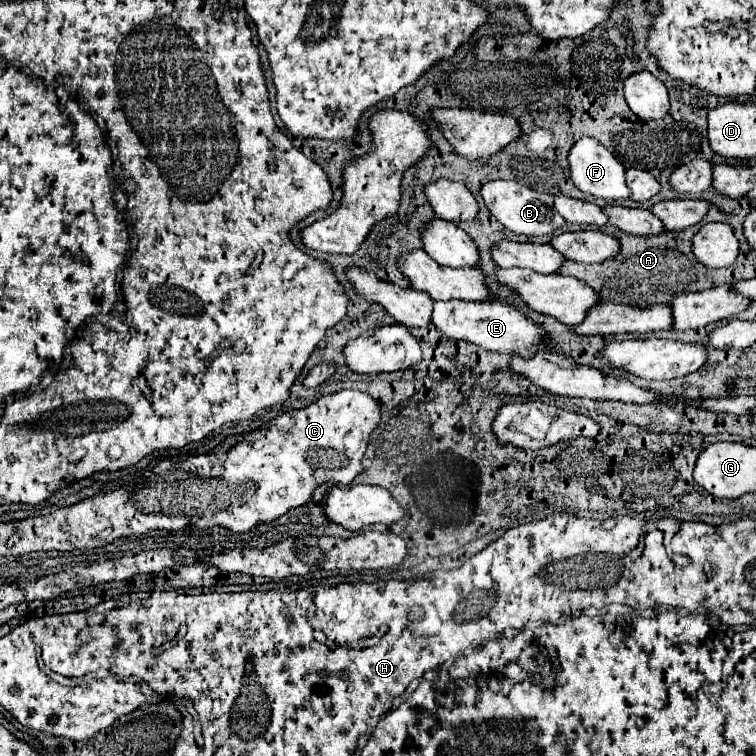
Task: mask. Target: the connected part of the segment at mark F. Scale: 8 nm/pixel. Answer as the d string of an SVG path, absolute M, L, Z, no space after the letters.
M580 138L568 154L570 178L578 190L602 200L626 200L630 190L624 180L624 166L594 138Z

